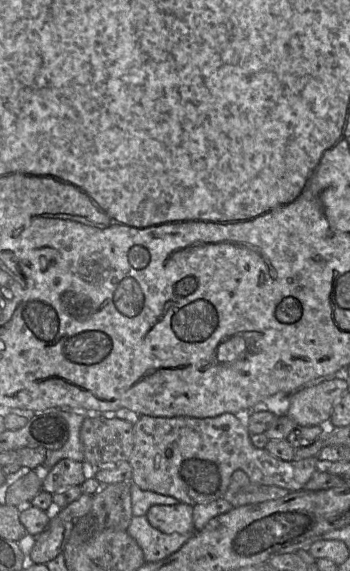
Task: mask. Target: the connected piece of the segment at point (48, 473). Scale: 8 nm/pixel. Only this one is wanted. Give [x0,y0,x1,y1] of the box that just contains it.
[43,459,85,494]

